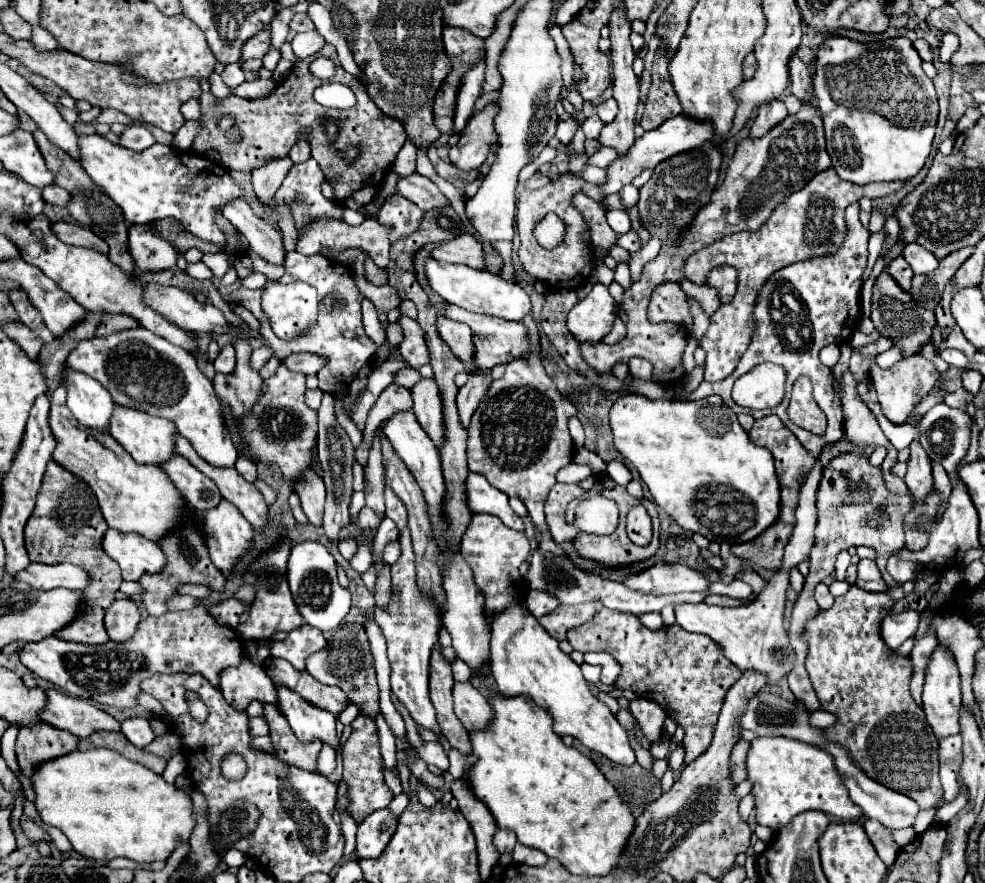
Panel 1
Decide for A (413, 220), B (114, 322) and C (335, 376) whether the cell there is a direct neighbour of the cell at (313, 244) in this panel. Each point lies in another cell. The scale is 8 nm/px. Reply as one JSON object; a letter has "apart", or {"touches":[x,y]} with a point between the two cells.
{"A":{"touches":[386,225]},"B":"apart","C":{"touches":[307,254]}}

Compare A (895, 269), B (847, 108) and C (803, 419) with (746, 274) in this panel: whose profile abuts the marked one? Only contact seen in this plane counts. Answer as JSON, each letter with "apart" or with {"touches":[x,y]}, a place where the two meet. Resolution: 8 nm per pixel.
{"A":"apart","B":{"touches":[866,183]},"C":"apart"}

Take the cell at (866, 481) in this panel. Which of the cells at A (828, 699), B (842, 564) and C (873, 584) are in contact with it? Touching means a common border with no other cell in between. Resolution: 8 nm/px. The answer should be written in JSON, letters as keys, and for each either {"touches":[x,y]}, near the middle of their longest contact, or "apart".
{"A":{"touches":[805,661]},"B":{"touches":[835,559]},"C":{"touches":[881,573]}}

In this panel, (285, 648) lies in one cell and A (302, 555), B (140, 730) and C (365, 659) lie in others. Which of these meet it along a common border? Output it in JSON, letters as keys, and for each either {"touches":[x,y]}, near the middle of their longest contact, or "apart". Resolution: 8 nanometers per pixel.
{"A":{"touches":[315,627]},"B":"apart","C":{"touches":[314,653]}}

